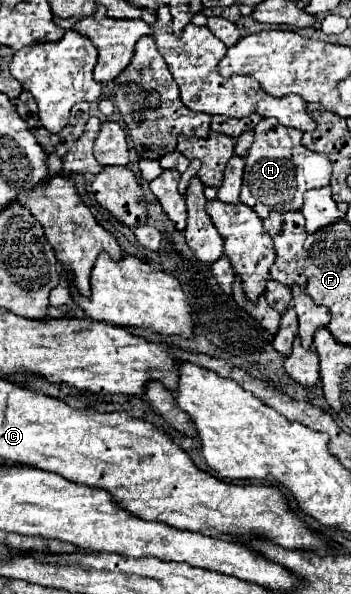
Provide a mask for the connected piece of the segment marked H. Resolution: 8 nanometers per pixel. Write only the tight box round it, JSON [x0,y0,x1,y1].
[240,118,332,218]

